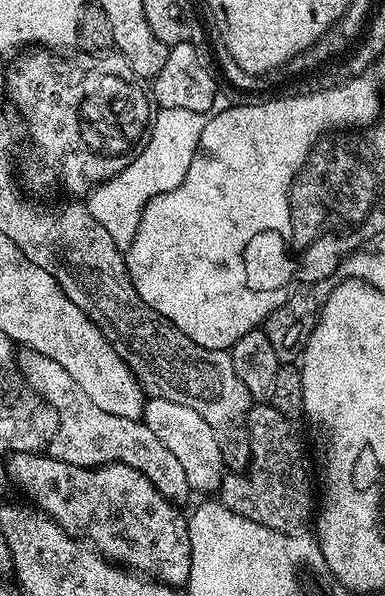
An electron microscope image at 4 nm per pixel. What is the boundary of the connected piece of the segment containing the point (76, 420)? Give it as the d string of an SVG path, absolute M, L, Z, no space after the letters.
M26 348L17 354L19 371L27 385L31 386L43 398L44 402L58 410L61 419L59 433L52 438L46 453L65 464L78 466L108 466L110 462L120 462L129 468L137 468L150 482L157 492L170 502L183 504L193 494L189 480L185 480L185 468L181 468L177 456L157 440L157 435L142 420L125 420L125 416L112 416L85 396L81 384L61 368L55 360L49 360L44 354Z

